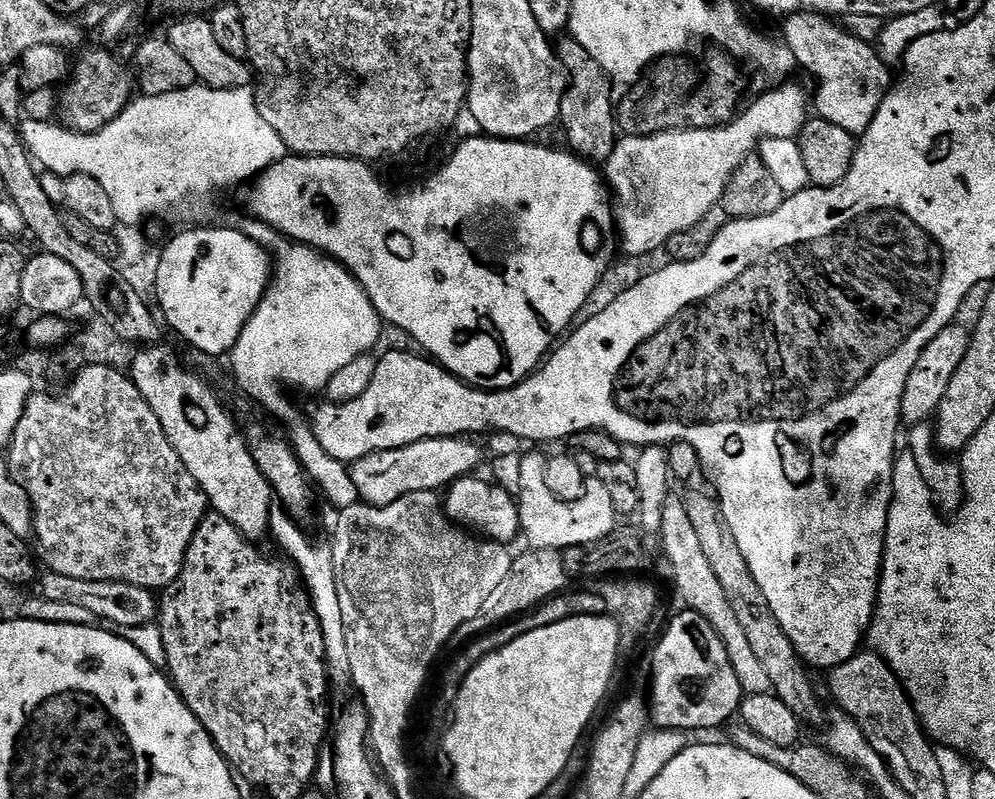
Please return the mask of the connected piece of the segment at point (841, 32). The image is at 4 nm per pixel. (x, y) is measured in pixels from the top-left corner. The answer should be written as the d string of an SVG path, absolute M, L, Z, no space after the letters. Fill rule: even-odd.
M797 12L789 15L784 24L782 39L794 50L796 63L801 69L812 72L814 79L820 83L820 93L814 96L814 112L817 117L826 122L834 122L834 126L846 130L851 136L859 137L874 122L885 96L890 91L890 85L885 82L884 75L890 71L884 63L879 51L872 48L864 40L851 36L844 28L839 28L835 19L814 12Z

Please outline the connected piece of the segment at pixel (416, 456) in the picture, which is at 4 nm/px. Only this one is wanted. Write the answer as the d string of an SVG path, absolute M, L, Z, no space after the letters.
M443 436L394 450L366 454L366 458L351 461L354 486L358 488L361 501L376 508L390 506L390 502L398 502L398 498L406 498L406 494L439 493L455 480L462 480L477 471L475 468L480 464L480 448L474 441L472 438Z

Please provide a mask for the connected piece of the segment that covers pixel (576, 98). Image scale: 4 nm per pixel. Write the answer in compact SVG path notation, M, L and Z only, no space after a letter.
M573 38L561 39L558 44L560 59L568 65L570 79L568 89L562 98L559 127L564 127L564 136L568 139L567 147L581 160L593 165L603 165L614 154L618 139L618 108L614 103L612 82L607 74L594 62L586 46Z

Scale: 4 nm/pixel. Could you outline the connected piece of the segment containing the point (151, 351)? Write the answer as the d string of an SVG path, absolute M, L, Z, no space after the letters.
M156 342L141 347L133 355L131 378L142 398L146 398L150 410L158 414L158 422L162 422L170 446L178 450L182 466L194 474L194 482L198 482L204 491L211 511L231 522L247 540L260 542L270 532L268 524L274 507L272 487L266 482L262 470L258 470L245 433L242 428L240 432L235 418L224 409L215 390L184 365L174 349L162 345Z

